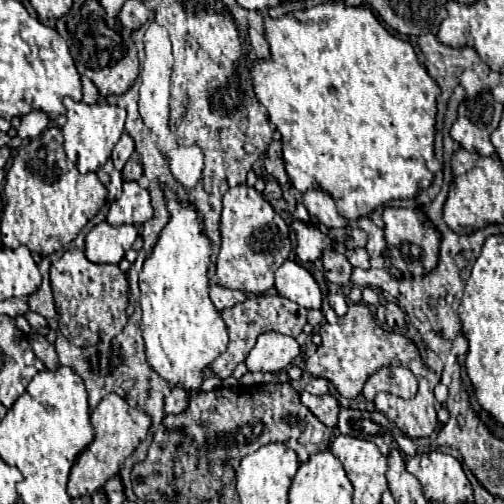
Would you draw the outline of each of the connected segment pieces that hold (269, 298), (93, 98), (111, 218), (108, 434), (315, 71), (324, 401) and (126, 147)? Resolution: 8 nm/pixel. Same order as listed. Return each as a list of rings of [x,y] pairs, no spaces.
[[[249,295],[243,303],[223,309],[221,319],[225,321],[227,331],[229,331],[229,347],[223,355],[219,355],[215,361],[211,361],[211,365],[209,365],[211,371],[221,379],[231,377],[237,363],[245,361],[247,353],[253,349],[253,345],[261,333],[277,331],[277,333],[283,333],[289,337],[297,337],[303,331],[303,325],[307,323],[305,317],[307,317],[307,311],[303,307],[299,307],[297,303],[293,303],[281,295]]]
[[[81,77],[81,81],[83,81],[83,101],[85,103],[97,103],[99,97],[101,97],[97,87],[87,77]]]
[[[125,181],[123,183],[123,193],[119,199],[111,203],[107,223],[111,225],[143,225],[153,217],[153,209],[149,203],[149,191],[141,189],[135,181]]]
[[[109,393],[101,399],[101,403],[91,413],[91,425],[95,429],[93,443],[77,457],[77,463],[71,467],[67,493],[69,497],[83,497],[83,495],[95,495],[107,479],[119,475],[123,461],[137,449],[137,445],[147,437],[151,417],[131,405],[115,393]]]
[[[321,3],[313,9],[303,9],[293,15],[287,15],[283,19],[271,19],[265,17],[265,39],[271,47],[271,59],[259,59],[253,69],[253,87],[255,95],[261,105],[267,107],[271,123],[277,127],[281,133],[283,141],[283,159],[285,159],[285,169],[289,175],[291,185],[305,193],[309,189],[321,189],[333,197],[337,203],[337,211],[345,219],[361,219],[369,217],[371,211],[381,207],[387,201],[393,199],[413,199],[419,191],[427,189],[433,181],[433,173],[427,169],[427,161],[433,157],[433,141],[435,141],[435,117],[437,117],[437,97],[441,93],[439,85],[429,77],[427,69],[419,65],[417,55],[413,51],[413,45],[407,41],[401,41],[393,35],[387,33],[387,29],[379,23],[379,19],[371,13],[367,7],[347,7],[345,3]]]
[[[301,391],[299,393],[299,397],[301,397],[301,403],[305,405],[305,407],[309,407],[311,411],[313,411],[313,415],[321,421],[321,423],[325,423],[327,427],[335,427],[337,425],[337,413],[339,413],[339,403],[337,403],[337,399],[333,397],[333,395],[311,395],[311,393],[307,393],[307,391]]]
[[[123,133],[121,139],[117,141],[117,145],[113,147],[113,153],[111,153],[111,159],[119,171],[123,169],[125,161],[131,157],[131,153],[133,153],[133,139],[127,133]]]

